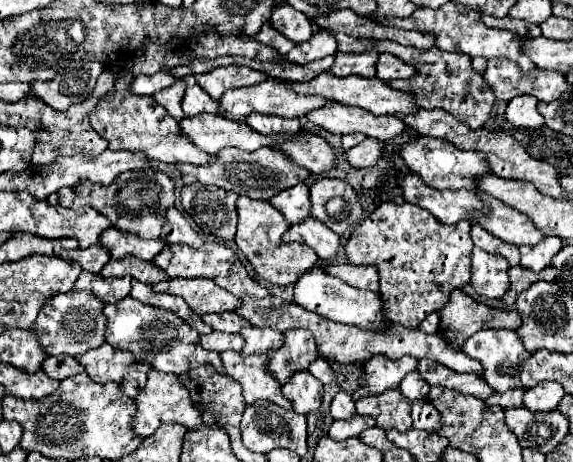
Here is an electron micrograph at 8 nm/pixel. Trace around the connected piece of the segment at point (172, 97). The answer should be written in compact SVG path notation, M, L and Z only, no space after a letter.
M179 79L175 85L161 89L161 91L155 93L153 97L167 109L167 113L169 113L171 117L175 117L177 121L181 121L181 119L185 117L185 115L183 115L183 109L181 109L181 99L183 99L183 95L185 95L185 85L183 85L183 81Z

